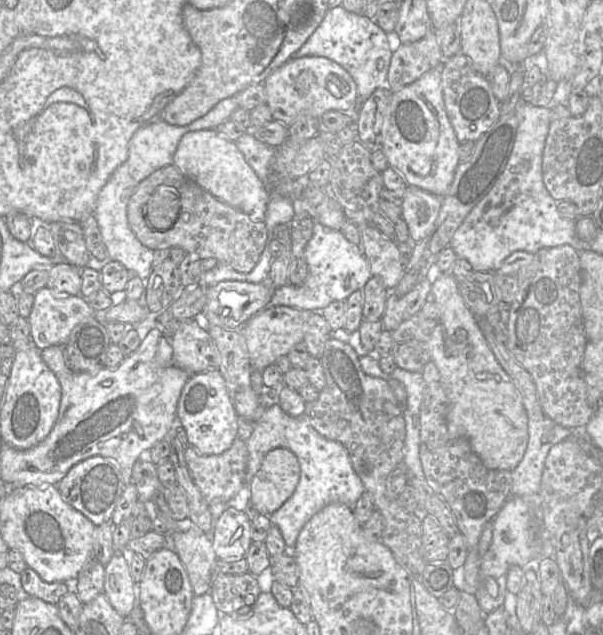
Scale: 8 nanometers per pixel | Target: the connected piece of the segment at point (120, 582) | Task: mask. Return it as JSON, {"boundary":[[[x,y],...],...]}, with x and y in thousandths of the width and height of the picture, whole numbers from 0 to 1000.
{"boundary":[[[209,865],[199,871],[191,869],[184,877],[182,883],[174,890],[174,910],[172,910],[172,931],[171,931],[171,934],[176,937],[177,943],[181,945],[182,951],[186,953],[186,956],[194,962],[197,969],[201,969],[207,975],[212,975],[212,972],[216,970],[222,957],[222,948],[226,943],[224,929],[222,929],[224,918],[219,913],[216,891],[214,891],[214,871],[224,871],[224,869],[214,869]]]}

